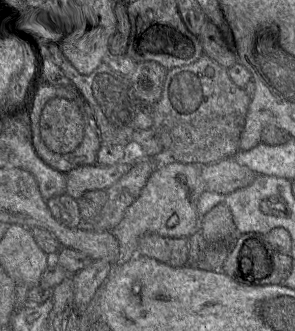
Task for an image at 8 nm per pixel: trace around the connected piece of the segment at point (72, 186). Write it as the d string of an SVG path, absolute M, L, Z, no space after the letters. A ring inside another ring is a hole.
M131 152L125 159L113 165L83 165L66 174L66 193L79 199L87 191L107 190L131 168L137 155Z

